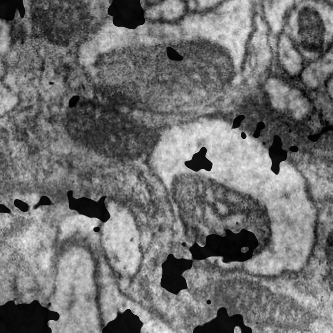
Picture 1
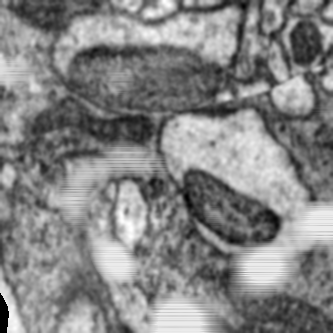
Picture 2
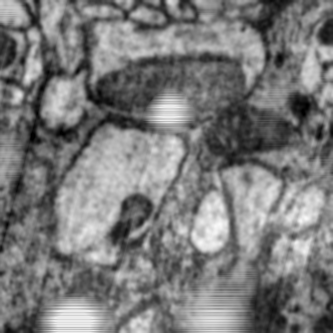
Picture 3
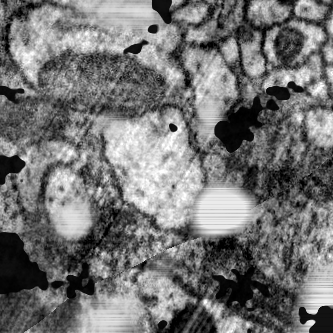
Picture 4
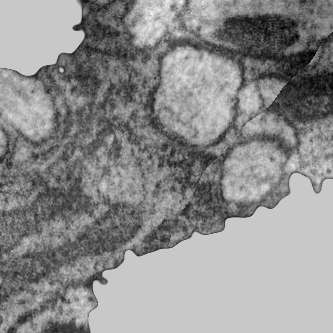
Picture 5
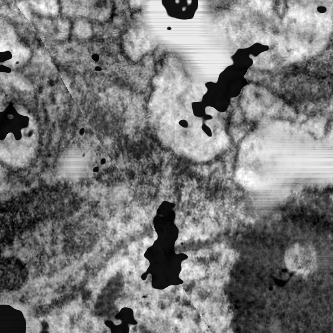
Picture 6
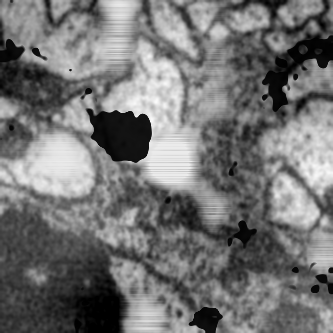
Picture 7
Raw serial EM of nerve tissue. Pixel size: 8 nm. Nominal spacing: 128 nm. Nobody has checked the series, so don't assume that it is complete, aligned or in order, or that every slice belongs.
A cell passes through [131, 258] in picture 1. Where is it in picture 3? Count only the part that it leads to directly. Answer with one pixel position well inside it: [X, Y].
[211, 234]

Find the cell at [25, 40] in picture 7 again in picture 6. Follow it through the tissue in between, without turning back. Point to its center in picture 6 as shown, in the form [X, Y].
[239, 30]

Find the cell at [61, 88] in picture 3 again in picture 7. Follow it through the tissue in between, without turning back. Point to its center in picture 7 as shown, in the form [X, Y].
[167, 21]

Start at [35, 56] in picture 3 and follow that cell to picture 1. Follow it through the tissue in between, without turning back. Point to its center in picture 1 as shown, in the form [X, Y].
[290, 60]

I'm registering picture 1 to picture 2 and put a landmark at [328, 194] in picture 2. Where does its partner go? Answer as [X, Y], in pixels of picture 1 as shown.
[310, 188]

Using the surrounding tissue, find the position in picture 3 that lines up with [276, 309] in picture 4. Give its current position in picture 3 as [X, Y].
[39, 330]

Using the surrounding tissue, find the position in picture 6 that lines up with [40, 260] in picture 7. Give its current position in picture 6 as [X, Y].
[300, 245]

